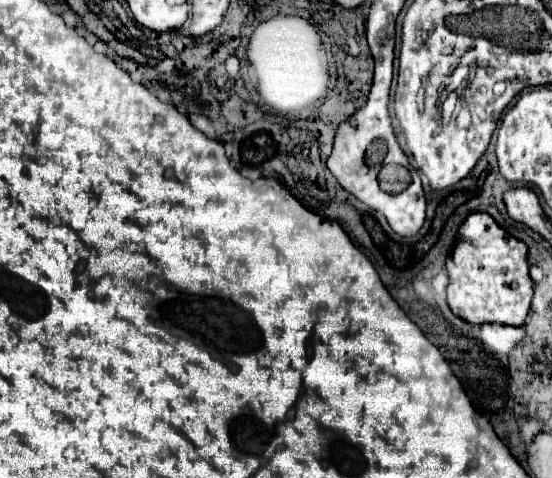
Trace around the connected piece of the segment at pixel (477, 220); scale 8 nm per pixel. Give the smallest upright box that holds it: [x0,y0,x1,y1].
[447,213,533,327]

